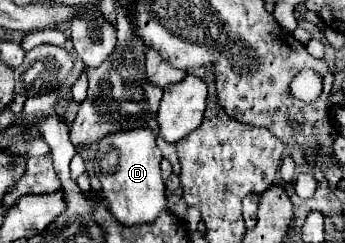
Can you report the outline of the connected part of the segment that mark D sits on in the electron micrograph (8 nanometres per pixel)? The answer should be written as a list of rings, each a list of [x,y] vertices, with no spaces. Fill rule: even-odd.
[[[143,127],[123,133],[109,133],[97,143],[93,159],[95,175],[103,185],[103,199],[109,203],[109,211],[123,225],[131,227],[147,223],[167,209],[165,185],[161,179],[161,153],[157,147],[157,133]]]

